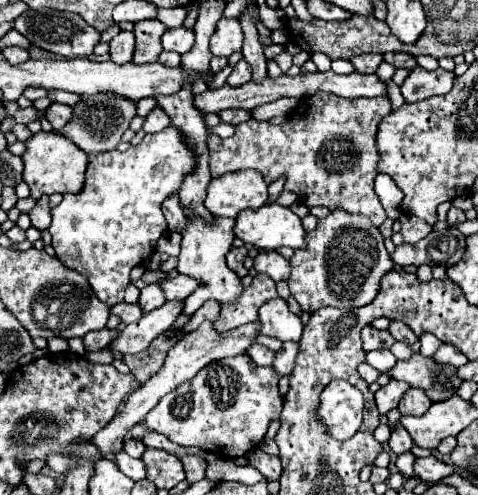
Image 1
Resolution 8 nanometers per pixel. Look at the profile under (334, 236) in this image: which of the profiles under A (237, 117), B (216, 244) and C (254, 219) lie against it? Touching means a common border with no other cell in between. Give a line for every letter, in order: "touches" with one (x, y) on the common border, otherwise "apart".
A: apart
B: apart
C: touches (305, 242)

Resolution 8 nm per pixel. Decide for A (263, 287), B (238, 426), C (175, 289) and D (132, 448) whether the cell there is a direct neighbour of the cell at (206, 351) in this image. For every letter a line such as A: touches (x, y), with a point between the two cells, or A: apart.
A: touches (233, 329)
B: touches (182, 385)
C: apart
D: touches (123, 442)

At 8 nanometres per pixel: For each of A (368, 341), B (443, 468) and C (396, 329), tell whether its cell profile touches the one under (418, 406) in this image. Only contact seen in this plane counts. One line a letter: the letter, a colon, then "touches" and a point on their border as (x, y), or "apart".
A: apart
B: apart
C: apart

